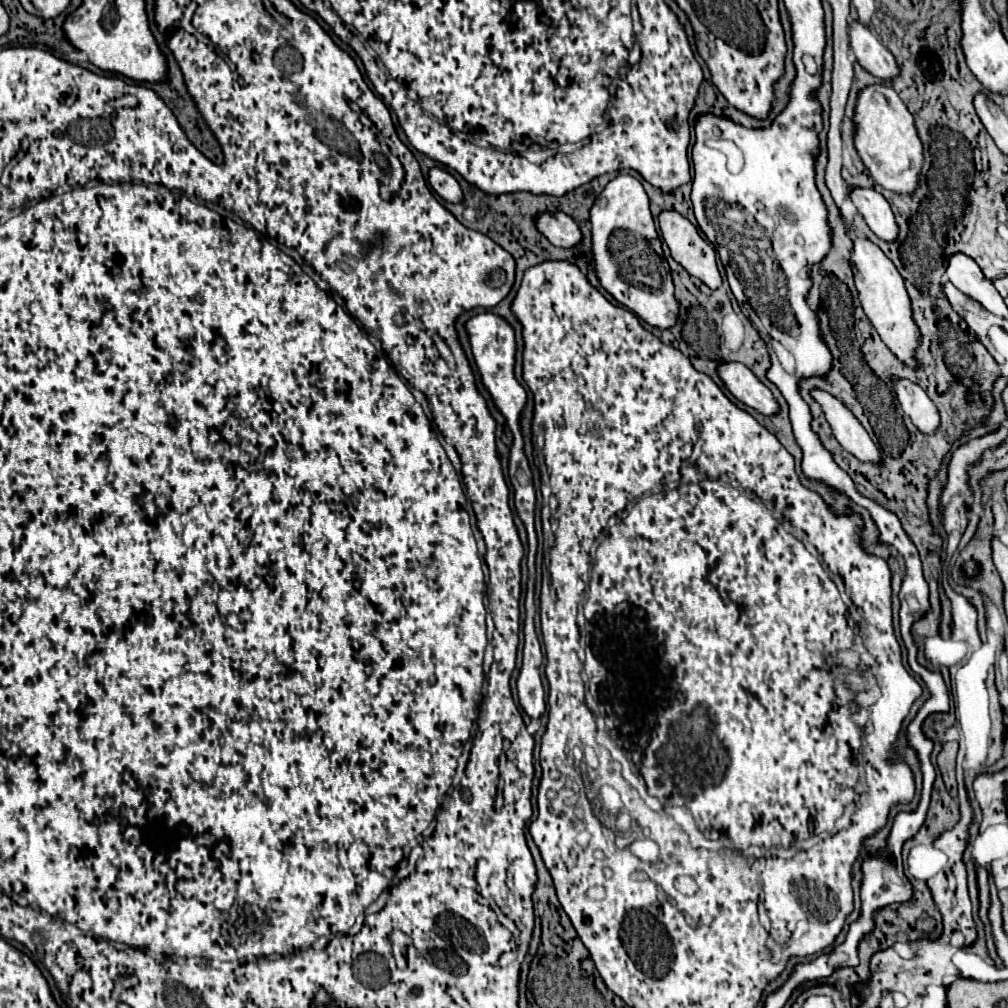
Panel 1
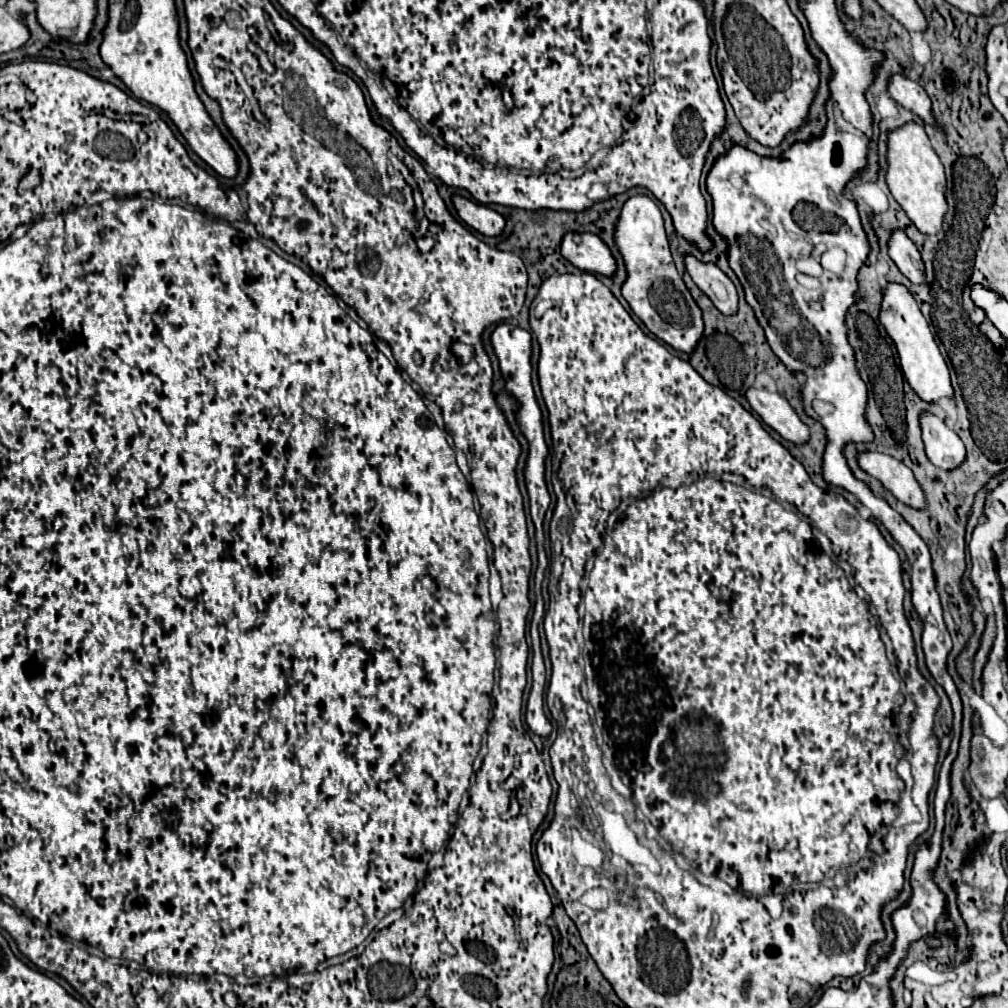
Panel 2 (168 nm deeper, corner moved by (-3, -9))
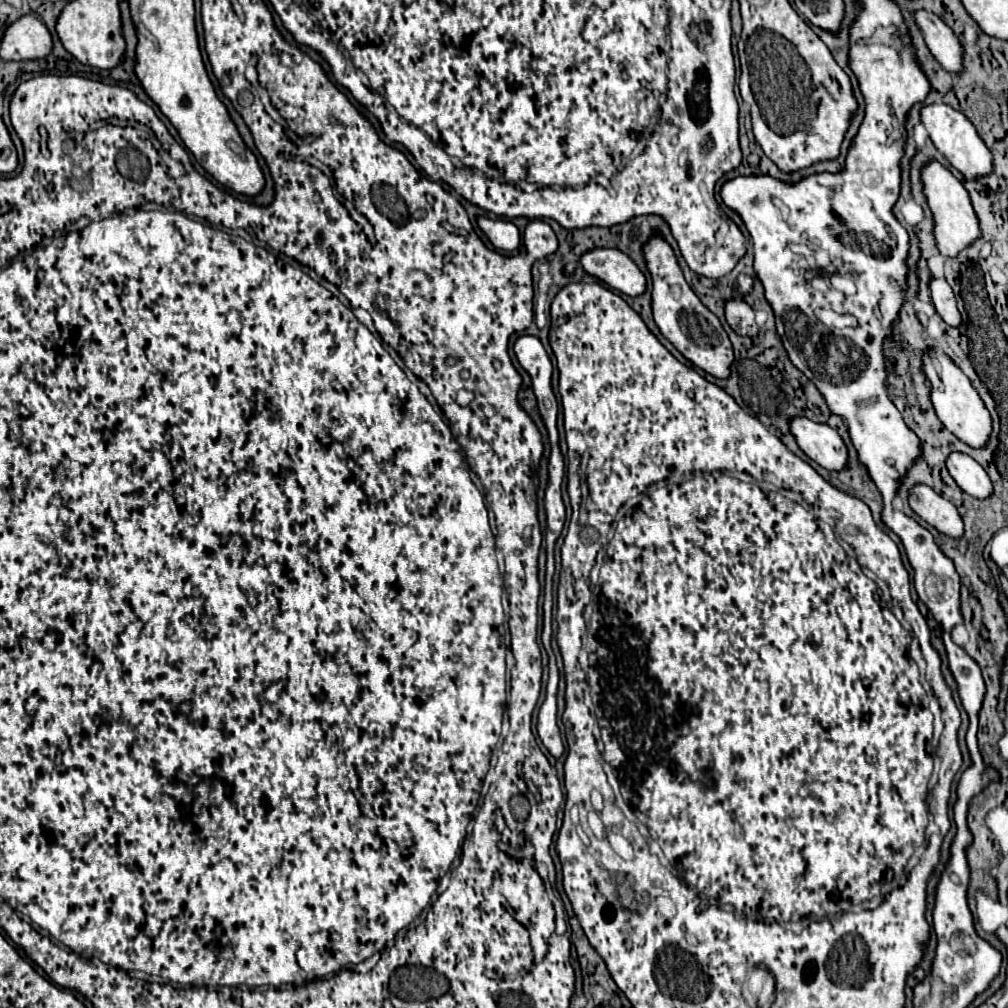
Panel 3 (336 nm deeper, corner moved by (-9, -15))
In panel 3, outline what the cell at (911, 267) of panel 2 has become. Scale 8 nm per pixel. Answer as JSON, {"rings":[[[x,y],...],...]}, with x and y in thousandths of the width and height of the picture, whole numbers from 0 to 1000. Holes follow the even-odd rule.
{"rings":[[[927,275],[923,281],[923,293],[927,299],[927,305],[931,309],[931,313],[944,324],[952,324],[954,322],[954,311],[950,307],[948,301],[948,293],[944,289],[944,285],[937,279]]]}

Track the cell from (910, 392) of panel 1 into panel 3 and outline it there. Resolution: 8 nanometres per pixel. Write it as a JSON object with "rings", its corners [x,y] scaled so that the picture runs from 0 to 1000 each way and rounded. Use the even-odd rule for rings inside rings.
{"rings":[[[944,449],[938,457],[938,463],[946,477],[952,481],[954,487],[958,487],[966,495],[980,495],[984,493],[984,477],[980,469],[960,451],[956,449]]]}

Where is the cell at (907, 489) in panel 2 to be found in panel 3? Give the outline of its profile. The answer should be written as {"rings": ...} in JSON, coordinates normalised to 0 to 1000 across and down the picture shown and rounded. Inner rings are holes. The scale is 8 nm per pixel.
{"rings":[[[909,481],[903,489],[903,503],[933,529],[950,535],[956,531],[956,517],[948,501],[931,489],[923,487],[919,481]]]}

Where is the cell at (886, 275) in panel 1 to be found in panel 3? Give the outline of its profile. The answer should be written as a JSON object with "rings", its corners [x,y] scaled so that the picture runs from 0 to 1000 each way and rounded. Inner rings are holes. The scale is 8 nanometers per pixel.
{"rings":[[[921,348],[917,352],[917,370],[925,380],[925,402],[935,422],[954,439],[966,445],[976,445],[984,432],[984,414],[970,388],[962,382],[964,378],[946,362],[940,352],[929,352],[929,348]]]}

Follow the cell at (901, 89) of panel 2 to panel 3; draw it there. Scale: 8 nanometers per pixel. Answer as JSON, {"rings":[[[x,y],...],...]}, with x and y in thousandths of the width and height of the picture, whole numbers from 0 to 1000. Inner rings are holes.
{"rings":[[[927,102],[915,108],[915,124],[921,128],[925,142],[929,144],[929,148],[938,156],[938,160],[948,166],[958,178],[970,180],[974,176],[980,176],[986,170],[984,164],[984,152],[978,146],[978,142],[974,140],[974,136],[970,134],[968,126],[964,124],[964,120],[954,112],[944,108],[942,104],[937,102]]]}

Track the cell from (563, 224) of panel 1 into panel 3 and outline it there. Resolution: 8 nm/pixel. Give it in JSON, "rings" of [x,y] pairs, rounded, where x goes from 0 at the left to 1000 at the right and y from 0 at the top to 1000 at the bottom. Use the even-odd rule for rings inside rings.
{"rings":[[[585,249],[585,253],[577,253],[577,265],[581,271],[623,295],[633,295],[641,289],[639,271],[623,253],[617,253],[617,249]]]}

